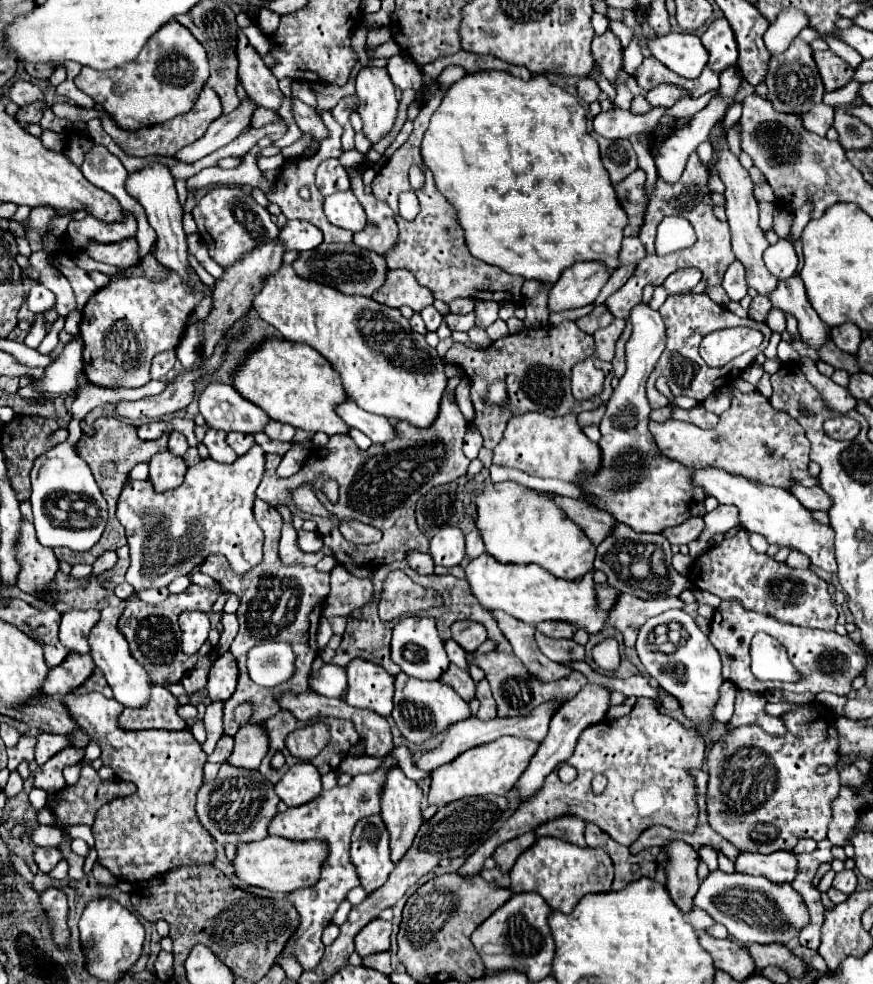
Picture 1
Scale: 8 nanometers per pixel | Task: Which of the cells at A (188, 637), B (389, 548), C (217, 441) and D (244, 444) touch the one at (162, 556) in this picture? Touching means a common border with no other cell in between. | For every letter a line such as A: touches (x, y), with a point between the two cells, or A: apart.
A: apart
B: touches (263, 476)
C: touches (223, 462)
D: touches (247, 450)

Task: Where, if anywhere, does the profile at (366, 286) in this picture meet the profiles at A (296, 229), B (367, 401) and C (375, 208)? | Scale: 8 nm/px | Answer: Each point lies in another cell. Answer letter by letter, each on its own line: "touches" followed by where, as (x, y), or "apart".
A: touches (313, 248)
B: touches (327, 284)
C: touches (367, 248)

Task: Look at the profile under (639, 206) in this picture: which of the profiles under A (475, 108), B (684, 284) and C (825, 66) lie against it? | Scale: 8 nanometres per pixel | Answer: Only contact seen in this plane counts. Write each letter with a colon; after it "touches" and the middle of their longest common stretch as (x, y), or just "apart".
A: touches (622, 208)
B: apart
C: apart

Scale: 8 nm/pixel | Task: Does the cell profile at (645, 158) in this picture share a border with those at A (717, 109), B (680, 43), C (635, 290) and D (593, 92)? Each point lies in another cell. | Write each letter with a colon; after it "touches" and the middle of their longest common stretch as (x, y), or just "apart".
A: touches (655, 166)
B: apart
C: touches (653, 188)
D: apart

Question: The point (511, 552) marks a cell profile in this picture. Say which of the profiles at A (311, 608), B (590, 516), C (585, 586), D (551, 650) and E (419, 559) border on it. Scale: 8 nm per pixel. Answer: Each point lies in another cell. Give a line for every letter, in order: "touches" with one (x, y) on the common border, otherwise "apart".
A: apart
B: touches (573, 521)
C: touches (537, 565)
D: apart
E: apart

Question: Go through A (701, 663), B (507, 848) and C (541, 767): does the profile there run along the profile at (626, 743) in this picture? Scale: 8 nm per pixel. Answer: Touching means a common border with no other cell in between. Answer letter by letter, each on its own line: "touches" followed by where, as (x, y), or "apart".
A: touches (694, 732)
B: touches (510, 840)
C: touches (580, 735)

